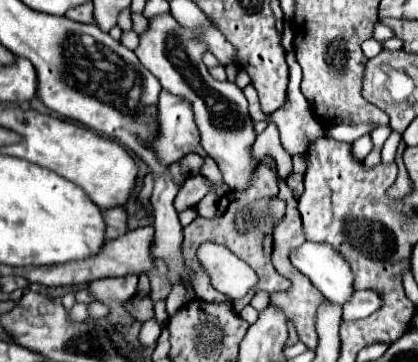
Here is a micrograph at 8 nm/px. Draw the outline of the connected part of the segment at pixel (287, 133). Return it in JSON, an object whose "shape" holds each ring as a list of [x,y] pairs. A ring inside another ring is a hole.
{"shape":[[[294,52],[286,54],[286,62],[290,66],[290,84],[288,84],[287,99],[284,106],[269,115],[276,124],[283,148],[291,155],[302,154],[308,148],[308,142],[324,132],[318,124],[308,100],[302,96],[300,80],[302,70],[296,62]]]}

